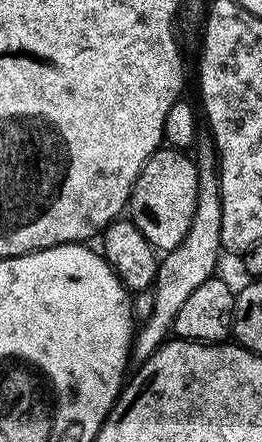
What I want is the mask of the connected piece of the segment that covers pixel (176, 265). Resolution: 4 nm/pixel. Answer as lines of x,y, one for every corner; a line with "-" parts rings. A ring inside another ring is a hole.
204,138
195,145
194,159
198,170
198,202
194,210
194,218
190,222
190,230
186,238
174,250
163,253
156,266
156,283
151,289
152,313
144,320
144,325
137,327
132,341
131,359
143,362
150,358
169,339
172,323
182,307
182,302
202,286
202,282
213,279
217,275
216,263
222,257
222,194
220,193
220,174
216,159
216,145
211,139

